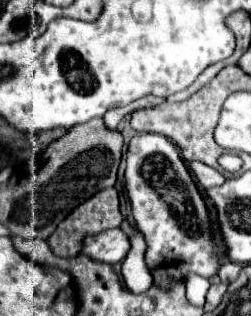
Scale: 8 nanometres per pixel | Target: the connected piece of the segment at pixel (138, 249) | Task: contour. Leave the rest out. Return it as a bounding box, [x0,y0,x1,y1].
[121,219,153,293]

